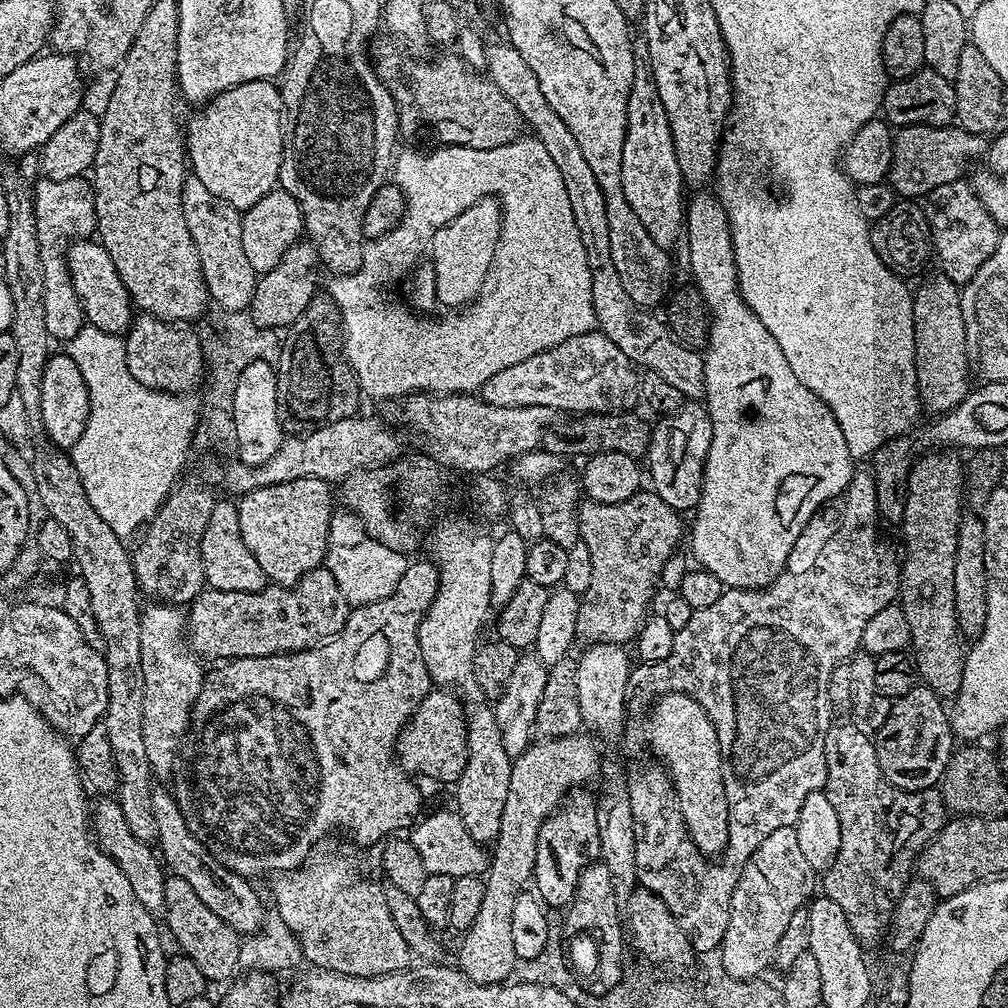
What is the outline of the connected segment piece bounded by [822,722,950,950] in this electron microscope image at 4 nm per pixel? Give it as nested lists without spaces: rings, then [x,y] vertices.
[[[833,723],[826,734],[826,782],[823,791],[828,793],[830,806],[838,810],[840,823],[840,845],[834,862],[822,876],[823,895],[830,897],[846,914],[854,938],[865,949],[871,950],[875,944],[885,943],[892,926],[892,915],[896,903],[902,898],[908,881],[913,879],[914,865],[924,847],[944,829],[950,819],[950,811],[941,793],[936,788],[923,788],[917,792],[907,792],[894,786],[882,774],[878,766],[876,745],[856,724]]]

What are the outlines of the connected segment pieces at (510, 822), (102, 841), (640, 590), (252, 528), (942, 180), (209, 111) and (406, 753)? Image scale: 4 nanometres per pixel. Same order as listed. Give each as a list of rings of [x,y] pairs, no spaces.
[[[588,734],[559,736],[553,740],[540,738],[513,759],[506,806],[502,806],[502,826],[491,845],[483,877],[482,906],[478,909],[478,918],[474,918],[468,931],[463,933],[461,940],[464,941],[460,944],[458,967],[471,983],[501,985],[513,975],[517,958],[514,937],[510,934],[510,918],[514,918],[514,902],[533,879],[538,830],[569,793],[601,775],[602,759],[596,753],[595,742]]]
[[[100,798],[94,804],[94,811],[90,816],[90,824],[94,829],[94,839],[100,849],[126,874],[126,882],[134,886],[134,898],[146,906],[146,910],[153,914],[160,914],[164,911],[164,881],[166,879],[165,869],[162,861],[154,851],[151,843],[140,841],[134,836],[133,831],[125,821],[125,815],[119,808],[119,802],[115,798]]]
[[[641,490],[635,492],[630,498],[626,498],[626,502],[594,502],[593,500],[585,499],[580,505],[580,510],[577,512],[576,517],[580,523],[580,543],[586,546],[586,550],[590,550],[590,558],[594,562],[594,582],[592,583],[592,590],[590,593],[590,599],[592,604],[588,602],[581,603],[580,613],[578,614],[578,626],[576,627],[577,637],[581,641],[588,644],[619,644],[621,646],[635,641],[636,634],[640,630],[641,624],[644,623],[646,617],[649,615],[650,609],[648,609],[648,603],[652,600],[652,591],[656,588],[656,579],[660,574],[665,571],[666,562],[677,551],[676,548],[680,544],[680,539],[685,539],[686,536],[686,524],[683,524],[681,513],[676,512],[670,506],[666,506],[666,502],[662,502],[662,498],[658,498],[658,494],[651,490]]]
[[[294,478],[294,482],[282,482],[281,484],[271,484],[270,486],[262,486],[255,488],[253,492],[243,493],[238,500],[238,526],[242,526],[242,542],[246,542],[246,550],[250,550],[250,554],[254,554],[258,566],[262,566],[265,577],[273,585],[291,586],[297,584],[303,576],[311,572],[313,568],[319,568],[325,563],[328,554],[328,531],[330,530],[330,518],[334,511],[334,503],[332,504],[332,492],[329,481],[322,478]]]
[[[911,124],[900,128],[892,137],[893,160],[887,175],[887,183],[900,198],[927,197],[928,193],[938,190],[938,186],[946,186],[946,182],[954,182],[965,175],[971,160],[985,155],[985,137],[970,134],[959,126],[922,126]]]
[[[272,80],[242,82],[193,112],[188,128],[186,124],[186,160],[191,175],[197,176],[214,198],[241,210],[273,192],[284,153],[284,103],[279,87]]]
[[[433,690],[426,694],[426,698],[422,698],[418,710],[414,710],[400,731],[395,757],[400,767],[413,777],[429,776],[448,786],[455,785],[468,761],[467,729],[461,697],[448,690]]]

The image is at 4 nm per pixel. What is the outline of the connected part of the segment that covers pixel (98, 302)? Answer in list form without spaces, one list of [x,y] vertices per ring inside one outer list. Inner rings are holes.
[[[92,238],[77,240],[68,245],[66,255],[68,270],[72,273],[74,294],[78,294],[78,302],[82,302],[85,321],[98,330],[127,333],[134,319],[132,295],[126,290],[114,266],[114,258],[110,258],[104,245]]]

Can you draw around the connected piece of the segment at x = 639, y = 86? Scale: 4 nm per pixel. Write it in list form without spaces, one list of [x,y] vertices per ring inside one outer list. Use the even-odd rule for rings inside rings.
[[[633,43],[636,59],[634,82],[626,102],[626,136],[622,142],[622,194],[630,202],[632,215],[646,226],[646,234],[669,250],[681,243],[686,232],[686,181],[678,166],[678,154],[674,150],[674,138],[670,130],[670,118],[662,97],[658,94],[658,82],[654,82],[652,67],[648,61],[648,45]]]

